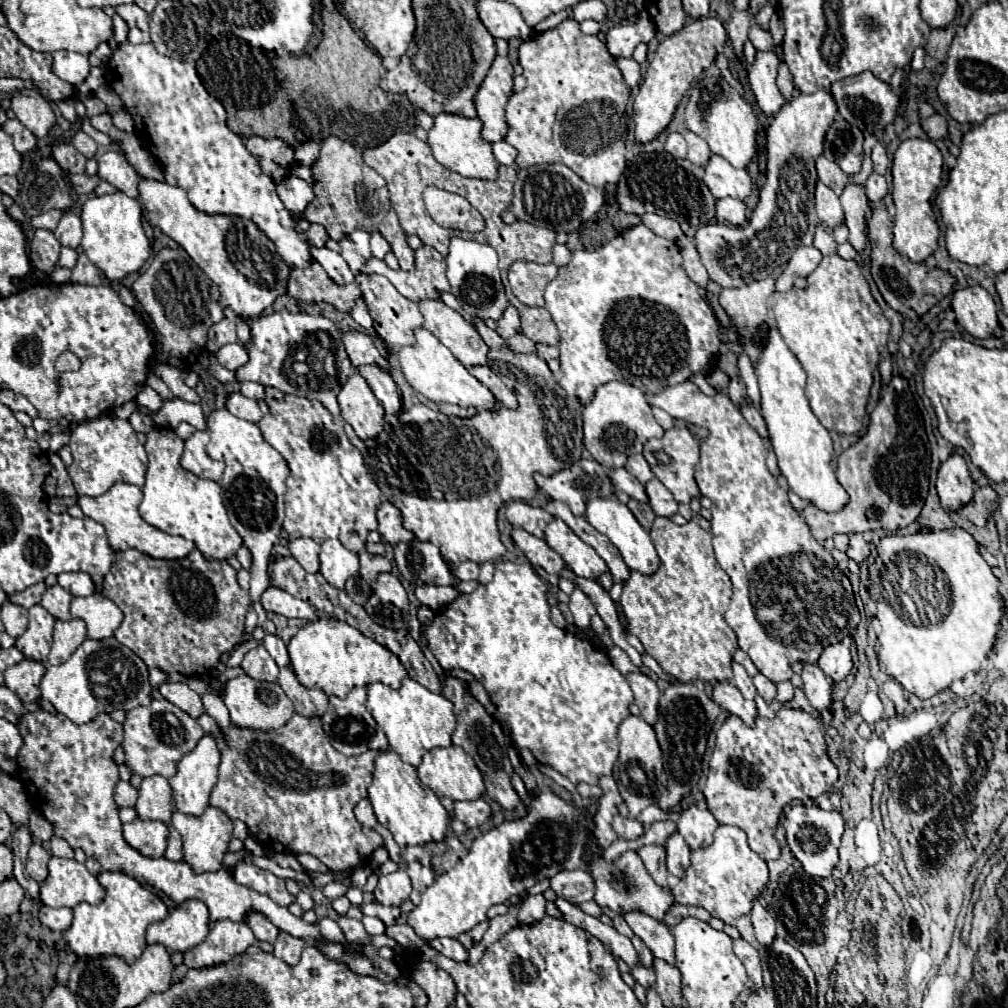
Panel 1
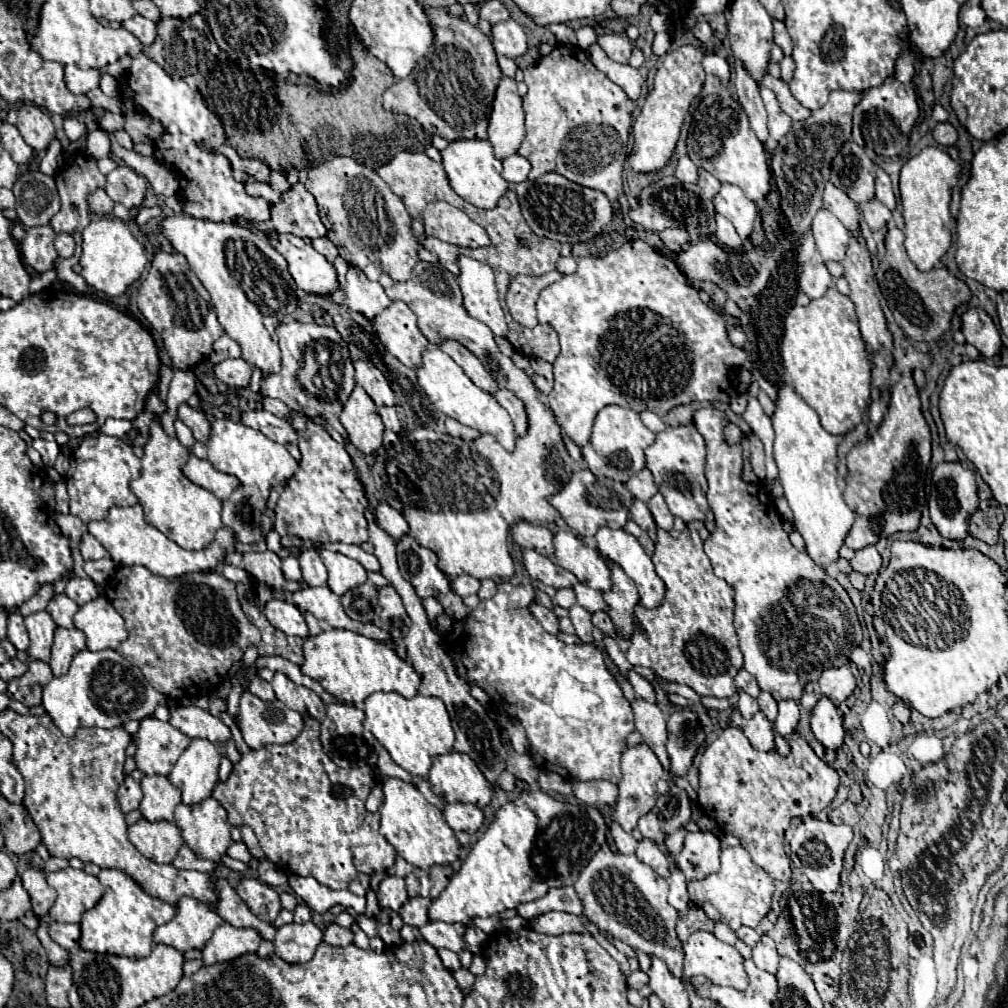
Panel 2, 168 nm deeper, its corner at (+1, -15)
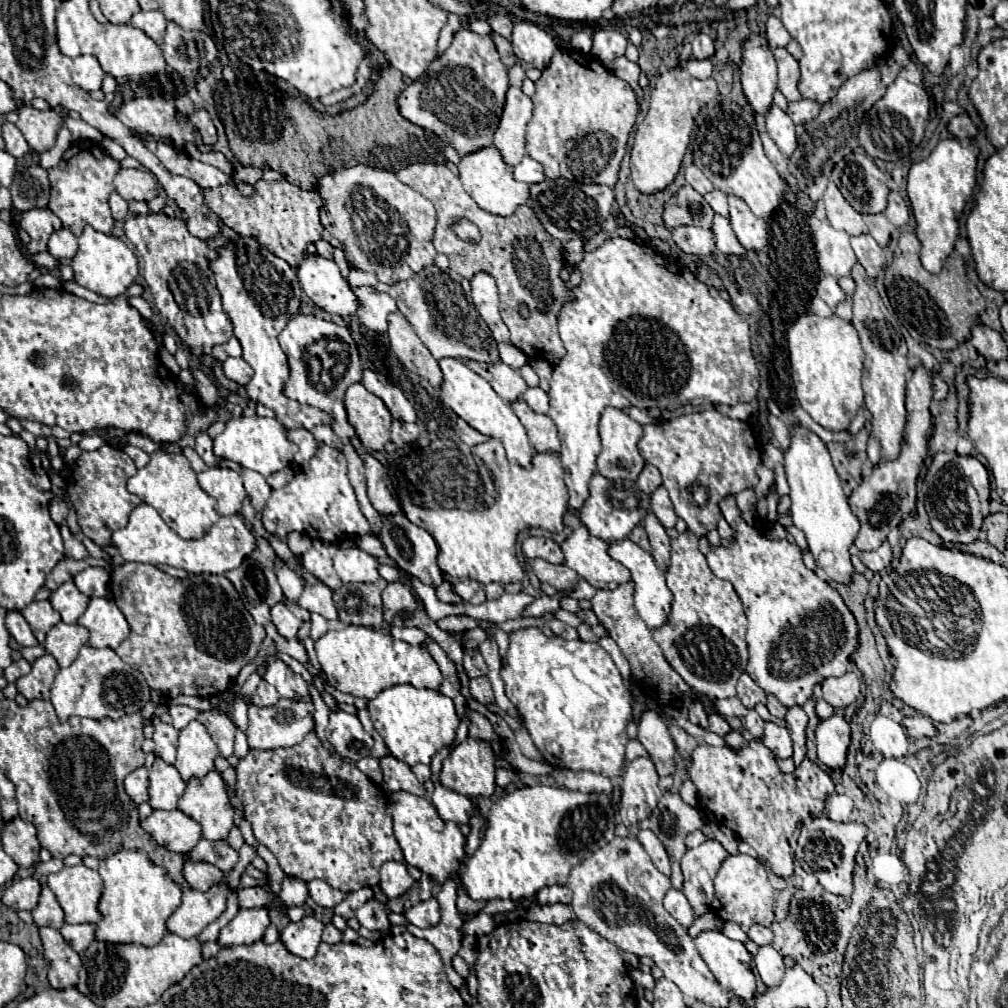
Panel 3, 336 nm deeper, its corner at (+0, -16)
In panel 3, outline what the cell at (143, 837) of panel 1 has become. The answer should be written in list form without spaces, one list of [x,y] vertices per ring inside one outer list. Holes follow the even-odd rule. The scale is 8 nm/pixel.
[[[154,810],[146,820],[142,820],[142,828],[160,846],[178,854],[188,854],[194,844],[202,840],[202,826],[182,810]]]

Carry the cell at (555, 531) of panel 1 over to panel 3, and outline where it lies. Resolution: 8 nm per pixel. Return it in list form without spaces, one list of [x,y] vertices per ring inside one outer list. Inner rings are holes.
[[[586,526],[576,528],[560,548],[564,552],[566,566],[578,572],[578,576],[588,580],[594,588],[612,590],[618,584],[632,580],[630,570],[610,558],[608,542],[590,536]]]

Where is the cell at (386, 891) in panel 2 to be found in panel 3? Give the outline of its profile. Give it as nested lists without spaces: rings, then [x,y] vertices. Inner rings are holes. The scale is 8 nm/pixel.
[[[388,860],[382,864],[380,870],[380,888],[388,898],[402,896],[410,886],[414,884],[414,878],[408,872],[406,862]]]

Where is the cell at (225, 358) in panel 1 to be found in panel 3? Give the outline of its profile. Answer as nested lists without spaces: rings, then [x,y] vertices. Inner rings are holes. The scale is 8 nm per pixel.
[[[228,358],[228,360],[224,362],[224,374],[226,374],[230,380],[238,382],[240,386],[246,386],[248,380],[254,376],[254,370],[252,370],[252,366],[250,366],[248,362],[244,362],[242,358]]]

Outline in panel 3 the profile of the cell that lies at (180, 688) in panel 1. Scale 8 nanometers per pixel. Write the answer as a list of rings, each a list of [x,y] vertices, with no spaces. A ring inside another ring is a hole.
[[[214,710],[202,712],[198,716],[198,720],[208,728],[212,740],[218,746],[218,754],[224,758],[230,758],[232,748],[234,748],[234,734],[236,734],[236,726],[232,724],[232,720],[220,712],[214,712]]]

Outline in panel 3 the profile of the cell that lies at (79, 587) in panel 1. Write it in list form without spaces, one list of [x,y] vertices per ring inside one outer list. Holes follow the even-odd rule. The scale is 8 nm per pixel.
[[[90,566],[82,570],[78,576],[74,576],[76,588],[86,596],[106,596],[108,594],[108,582],[110,572],[102,566]]]

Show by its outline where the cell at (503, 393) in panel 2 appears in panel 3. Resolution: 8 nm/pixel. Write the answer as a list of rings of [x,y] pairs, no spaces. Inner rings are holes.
[[[516,400],[512,404],[512,410],[520,418],[520,422],[524,424],[524,428],[528,432],[528,438],[530,438],[532,446],[536,448],[536,452],[542,452],[542,454],[554,452],[554,454],[558,454],[560,440],[558,440],[554,422],[548,416],[534,412],[524,400]]]

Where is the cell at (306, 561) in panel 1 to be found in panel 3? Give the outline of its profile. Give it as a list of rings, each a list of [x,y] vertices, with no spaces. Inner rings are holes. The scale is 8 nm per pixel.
[[[314,540],[314,546],[302,556],[302,564],[306,570],[310,570],[318,580],[322,580],[330,590],[336,590],[342,586],[338,580],[338,574],[334,572],[332,558],[334,558],[336,546],[324,540]]]

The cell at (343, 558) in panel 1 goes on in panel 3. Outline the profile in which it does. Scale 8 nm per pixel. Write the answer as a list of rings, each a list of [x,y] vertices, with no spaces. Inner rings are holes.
[[[358,546],[338,548],[334,568],[342,582],[374,582],[380,578],[378,560]]]

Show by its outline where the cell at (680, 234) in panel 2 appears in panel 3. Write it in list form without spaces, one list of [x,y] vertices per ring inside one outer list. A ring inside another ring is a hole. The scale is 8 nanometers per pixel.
[[[678,226],[674,228],[674,242],[686,254],[696,256],[712,256],[716,250],[714,232],[698,226]]]

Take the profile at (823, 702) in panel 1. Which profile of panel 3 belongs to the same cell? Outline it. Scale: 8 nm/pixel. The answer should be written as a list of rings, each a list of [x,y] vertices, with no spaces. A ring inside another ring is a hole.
[[[834,714],[828,720],[822,720],[816,728],[816,746],[818,746],[818,760],[824,762],[828,768],[844,768],[846,752],[850,746],[850,726],[840,716]]]

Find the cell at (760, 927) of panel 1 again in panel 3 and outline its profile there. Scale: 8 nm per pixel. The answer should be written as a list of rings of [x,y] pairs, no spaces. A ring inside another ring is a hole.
[[[762,946],[754,956],[754,964],[766,986],[772,988],[780,984],[784,976],[784,962],[782,962],[782,956],[772,946]]]

